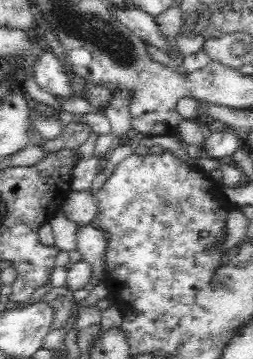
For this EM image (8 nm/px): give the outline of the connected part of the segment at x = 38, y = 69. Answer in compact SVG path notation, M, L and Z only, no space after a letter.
M49 49L41 51L33 63L33 75L39 87L58 97L71 97L67 67Z

